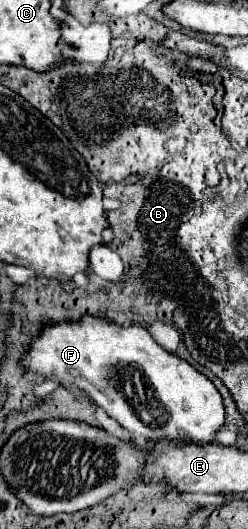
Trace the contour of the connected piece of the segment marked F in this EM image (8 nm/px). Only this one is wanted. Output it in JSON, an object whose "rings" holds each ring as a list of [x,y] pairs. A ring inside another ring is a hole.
{"rings":[[[84,313],[80,319],[50,321],[42,325],[36,337],[32,337],[20,365],[28,377],[38,381],[54,377],[62,385],[82,389],[98,407],[142,441],[168,437],[208,443],[212,441],[212,433],[224,425],[224,405],[214,383],[182,357],[160,347],[140,325],[122,327],[108,317],[96,317],[90,313]],[[116,367],[132,369],[128,373],[128,399],[124,391],[116,387]],[[140,403],[144,403],[144,409],[140,409]]]}

